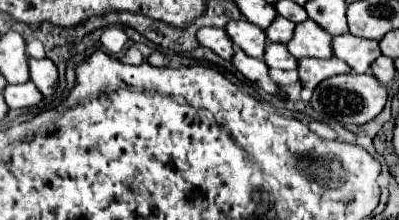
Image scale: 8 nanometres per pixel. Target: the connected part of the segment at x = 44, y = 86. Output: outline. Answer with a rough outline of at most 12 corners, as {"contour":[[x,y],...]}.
{"contour":[[28,59],[30,81],[48,97],[58,85],[50,59]]}

